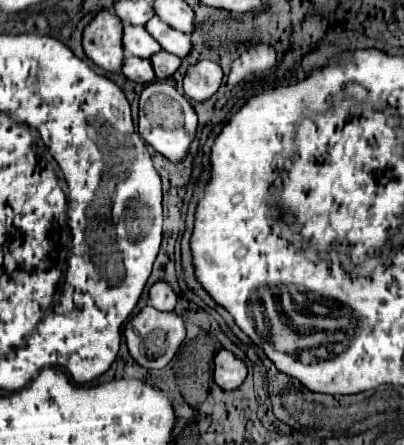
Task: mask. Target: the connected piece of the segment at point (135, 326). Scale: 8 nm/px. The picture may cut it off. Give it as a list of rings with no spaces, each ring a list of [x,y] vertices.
[[[147,304],[125,326],[125,338],[127,338],[129,354],[139,366],[149,368],[149,370],[161,370],[173,360],[179,346],[183,344],[183,340],[185,340],[185,324],[177,314],[161,314],[159,310],[153,310],[153,306]]]

